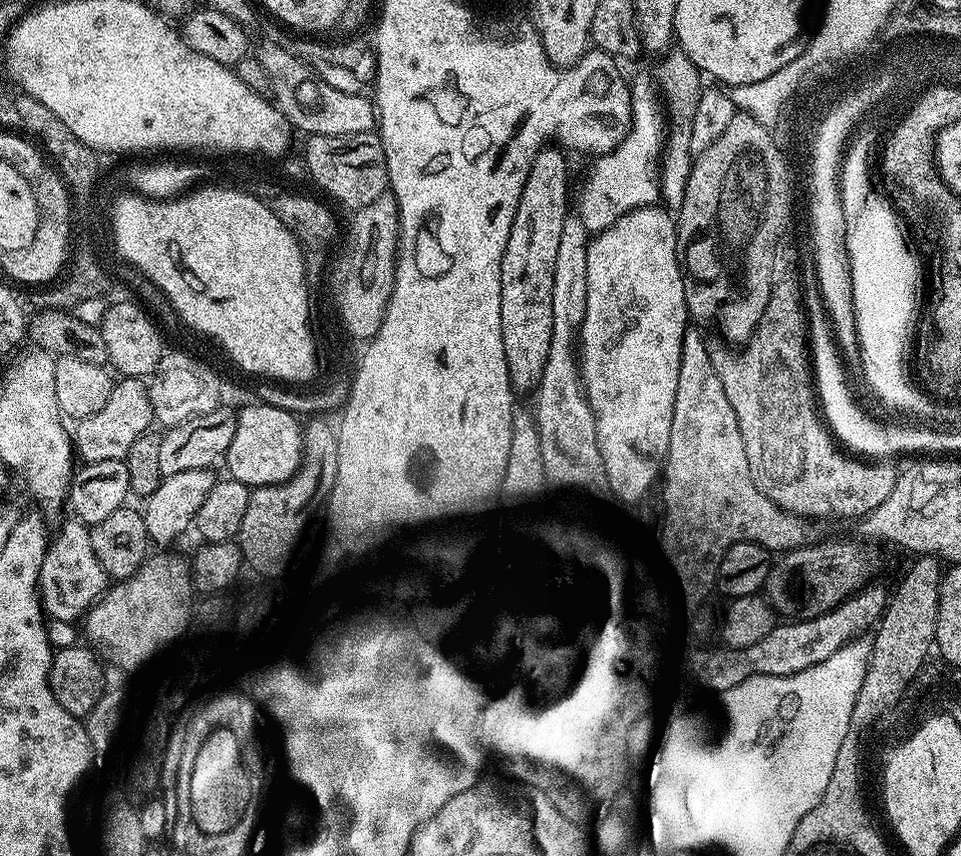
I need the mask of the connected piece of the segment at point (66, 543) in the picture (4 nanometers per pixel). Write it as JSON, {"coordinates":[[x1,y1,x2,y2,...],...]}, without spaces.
{"coordinates":[[75,518,68,521,49,539,40,570,40,603,47,615,56,620,77,620,85,615,90,603,105,591,110,577,105,572,94,546,90,546,89,525]]}

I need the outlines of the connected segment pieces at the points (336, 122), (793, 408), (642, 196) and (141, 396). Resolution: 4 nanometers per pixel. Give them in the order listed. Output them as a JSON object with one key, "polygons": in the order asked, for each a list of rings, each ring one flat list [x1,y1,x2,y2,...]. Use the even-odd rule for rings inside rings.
{"polygons":[[[260,40,254,55,258,62,262,62,262,70,266,70,271,99,297,133,304,132,308,136,356,135,377,127,376,105,369,97,367,100,367,95,334,90,334,86,317,76,316,71,300,60,291,47,284,45,283,48,272,40]],[[777,283,772,289,772,297,760,319,760,325,743,345,740,353,732,346,711,349,714,370,722,378,722,390,738,414,738,426,742,430,742,442,746,442,746,458,750,458,750,470,756,485,769,496,775,504,793,512,796,516,816,520,849,520,865,516,870,510,882,506,894,490,898,475,888,462,865,462,849,454,832,435,816,399,816,385,812,374,812,358,808,318,802,303,799,283]],[[651,75,640,76,636,81,633,79,630,87,632,90,632,125,630,126,630,130,626,134,624,141,620,143,618,147,613,150,613,152,607,152,607,154,604,156,595,157,594,163,596,163,596,165,589,170,588,177,586,177,584,180,584,189,582,189,580,192,580,209,578,209,578,214,584,225,588,228,589,233,592,234,605,232,607,228,612,228,614,226,614,222,618,222,618,220,627,214,627,212,633,212,636,208,653,207,653,205,660,200,660,161,666,152,666,123,664,124,664,116,666,120,666,112,662,107,662,100,658,95,657,85,654,83]],[[125,376,113,383,110,394,94,414,75,421,71,429,71,442,77,457,84,464,105,461,106,458,123,460,137,437,149,431,148,423,153,423,152,407,148,398,148,386,143,379],[76,428,76,429,75,429]]]}

